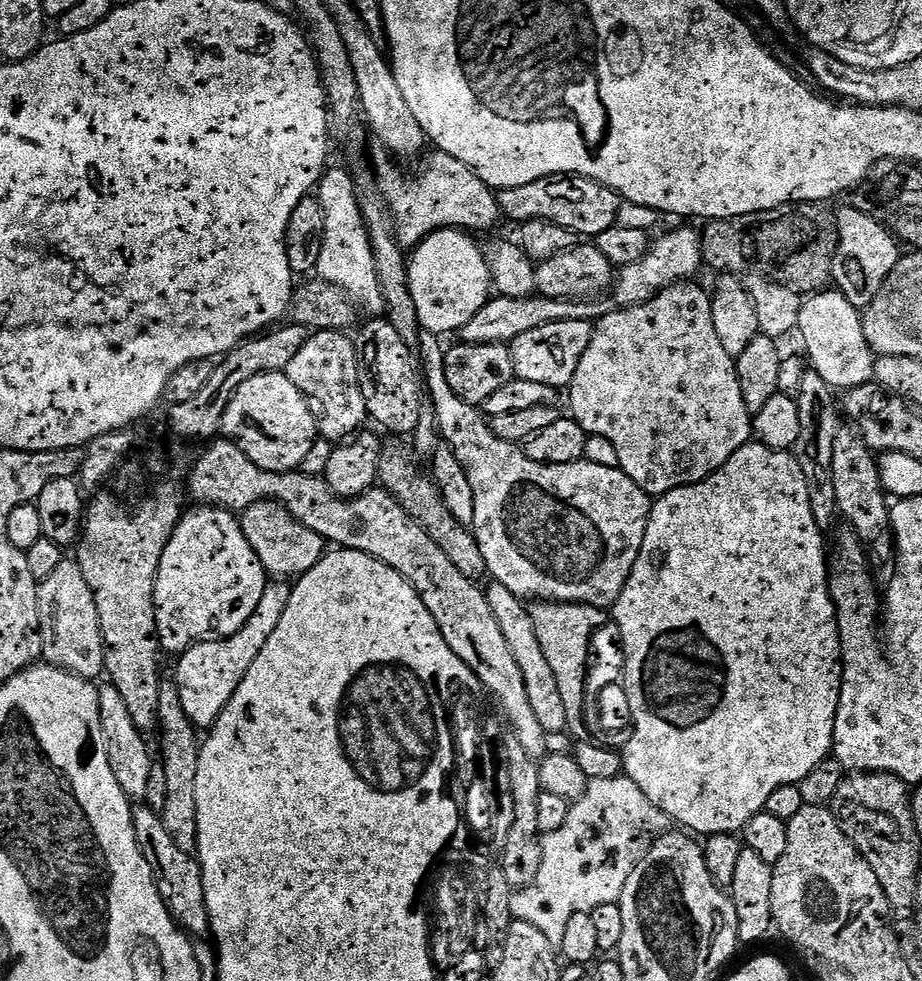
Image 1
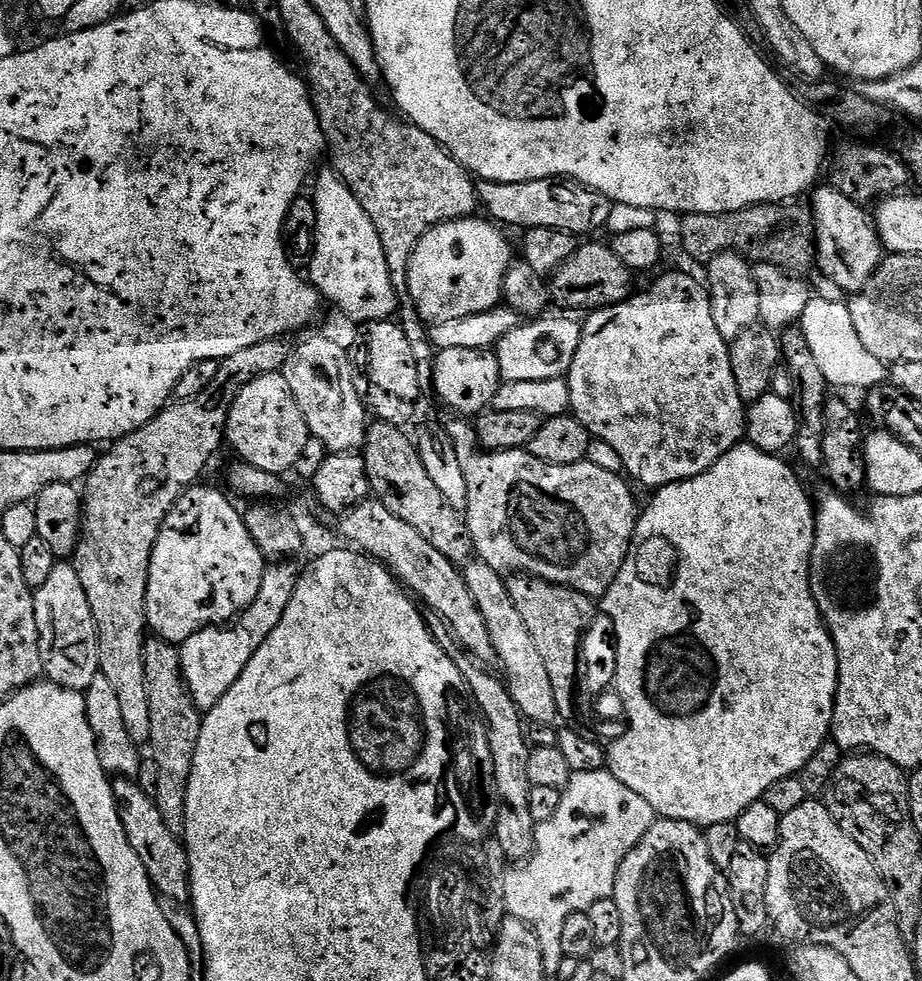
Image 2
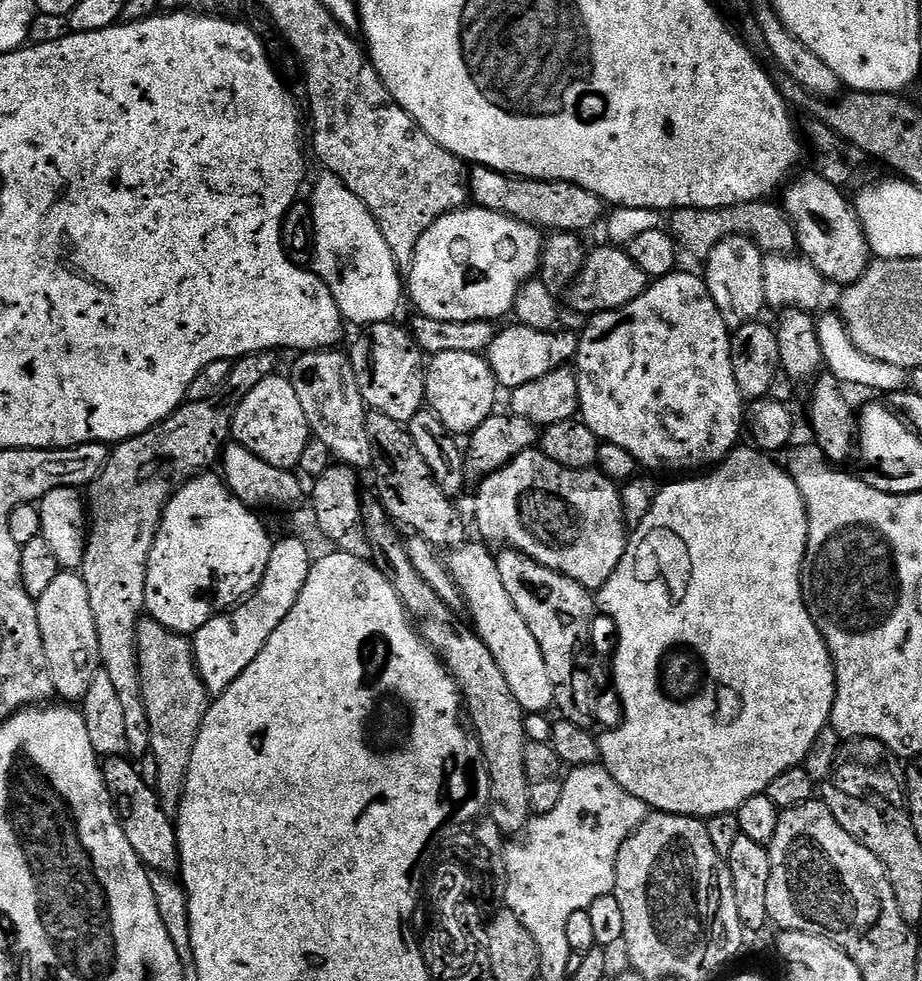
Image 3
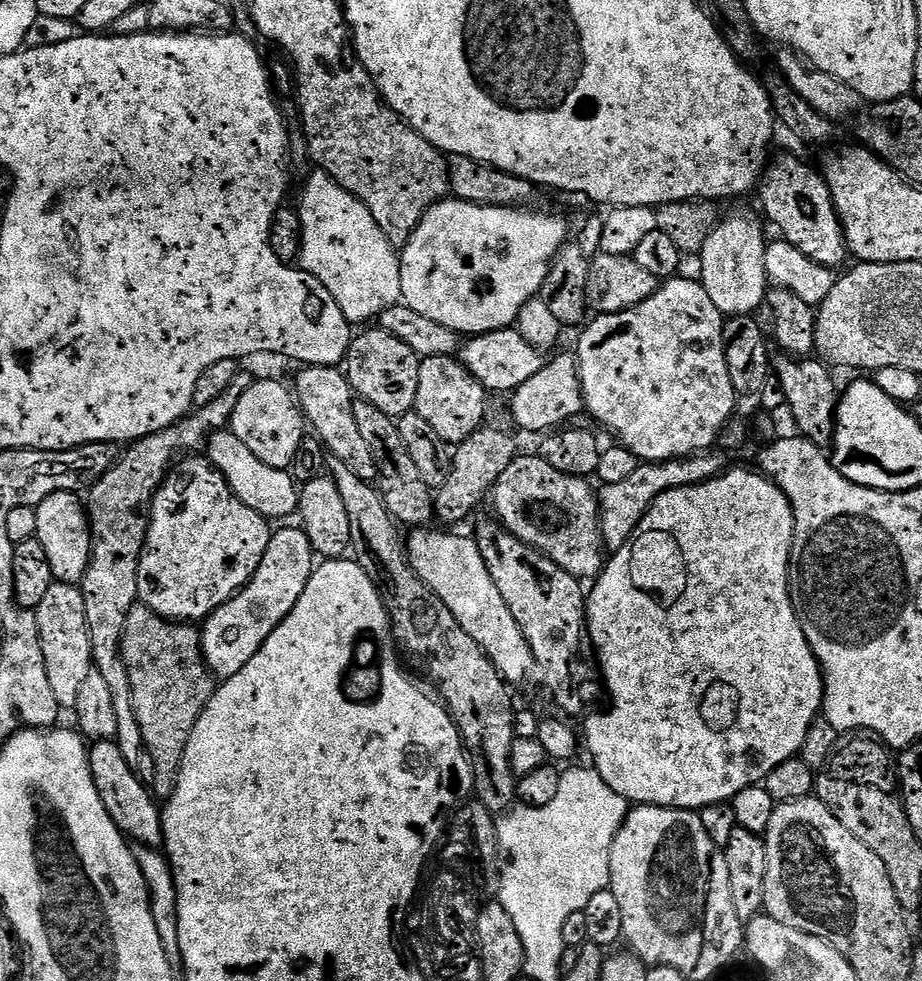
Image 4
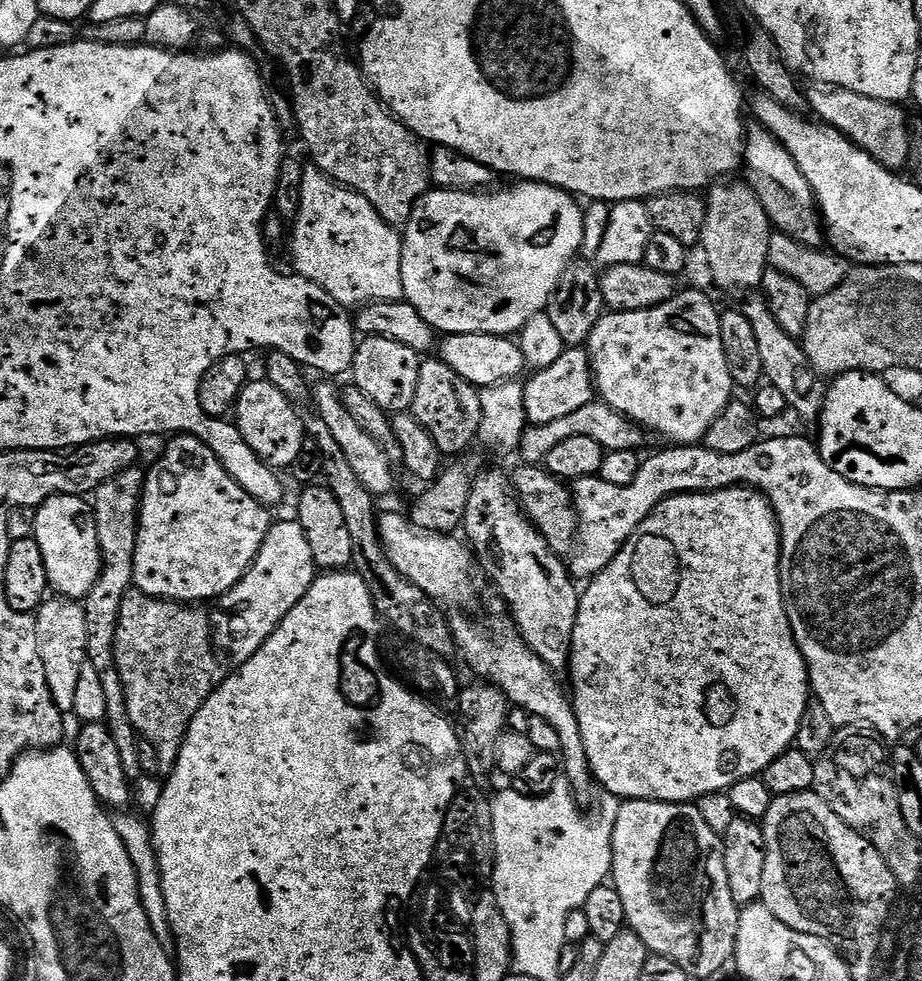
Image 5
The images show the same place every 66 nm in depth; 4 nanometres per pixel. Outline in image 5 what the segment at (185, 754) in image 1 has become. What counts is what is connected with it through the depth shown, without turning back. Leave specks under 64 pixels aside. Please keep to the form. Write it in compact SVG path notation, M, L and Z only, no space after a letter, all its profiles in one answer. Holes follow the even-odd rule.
M133 590L126 594L126 598L122 598L122 610L118 614L118 630L114 634L114 662L122 678L128 720L140 736L142 734L148 739L160 763L161 773L164 774L172 771L172 765L182 750L182 742L190 730L190 722L226 675L212 639L211 615L202 609L194 604L159 600L145 592Z

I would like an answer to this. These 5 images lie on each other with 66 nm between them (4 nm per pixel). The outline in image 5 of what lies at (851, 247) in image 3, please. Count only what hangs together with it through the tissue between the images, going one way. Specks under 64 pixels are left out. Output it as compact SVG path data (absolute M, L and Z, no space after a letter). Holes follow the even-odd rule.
M752 122L747 125L743 167L743 179L754 190L758 202L762 202L762 210L766 210L775 231L785 232L808 248L825 247L824 222L820 218L814 190L810 188L810 182L806 182L806 174L802 174L802 170L798 170L798 162L790 158L790 150L786 150L786 146L775 140L761 124Z

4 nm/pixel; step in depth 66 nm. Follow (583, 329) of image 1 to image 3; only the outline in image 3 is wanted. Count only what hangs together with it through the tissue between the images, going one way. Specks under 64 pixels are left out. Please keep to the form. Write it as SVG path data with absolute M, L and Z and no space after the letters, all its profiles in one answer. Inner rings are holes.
M512 322L509 328L501 327L486 351L497 385L505 390L526 386L526 382L534 382L534 378L542 378L542 374L550 374L550 370L571 365L576 359L578 336L575 331L560 331L539 332L519 322Z

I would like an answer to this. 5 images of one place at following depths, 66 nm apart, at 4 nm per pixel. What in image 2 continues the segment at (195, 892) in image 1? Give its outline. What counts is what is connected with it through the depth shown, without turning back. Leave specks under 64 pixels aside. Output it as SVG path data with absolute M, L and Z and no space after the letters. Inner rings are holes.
M115 777L112 780L112 793L118 806L118 814L122 818L122 826L126 830L126 838L130 838L134 854L142 858L152 887L163 899L177 900L178 903L187 905L192 895L188 851L179 835L166 830L153 793L142 790L139 782L129 777Z

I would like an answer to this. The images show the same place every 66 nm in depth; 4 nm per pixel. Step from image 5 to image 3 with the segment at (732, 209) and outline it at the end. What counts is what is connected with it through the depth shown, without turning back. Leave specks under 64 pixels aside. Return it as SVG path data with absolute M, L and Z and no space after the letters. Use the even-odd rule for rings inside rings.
M731 236L714 246L703 265L702 275L708 284L710 298L714 298L714 306L718 306L718 314L722 314L729 329L751 324L760 311L765 311L764 257L765 253L747 236Z

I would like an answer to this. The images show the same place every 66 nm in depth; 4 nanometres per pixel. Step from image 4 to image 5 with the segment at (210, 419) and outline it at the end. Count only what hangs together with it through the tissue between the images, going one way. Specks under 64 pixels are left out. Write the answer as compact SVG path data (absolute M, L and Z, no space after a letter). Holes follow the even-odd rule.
M139 467L128 468L124 472L119 472L114 478L110 478L102 486L98 486L91 497L92 512L96 515L96 525L98 526L98 540L100 542L100 553L104 559L104 567L100 570L98 582L90 590L90 594L84 597L84 613L86 614L86 650L88 651L88 663L92 664L99 671L102 678L102 686L105 689L107 721L106 724L117 740L123 766L130 780L136 780L140 774L140 756L135 742L130 739L135 737L136 731L128 720L126 710L124 687L122 678L116 669L114 662L114 634L118 630L118 614L122 610L122 598L126 598L128 592L133 591L134 585L132 575L134 574L134 554L136 553L136 543L138 542L138 526L140 525L140 499L144 493L145 473Z

